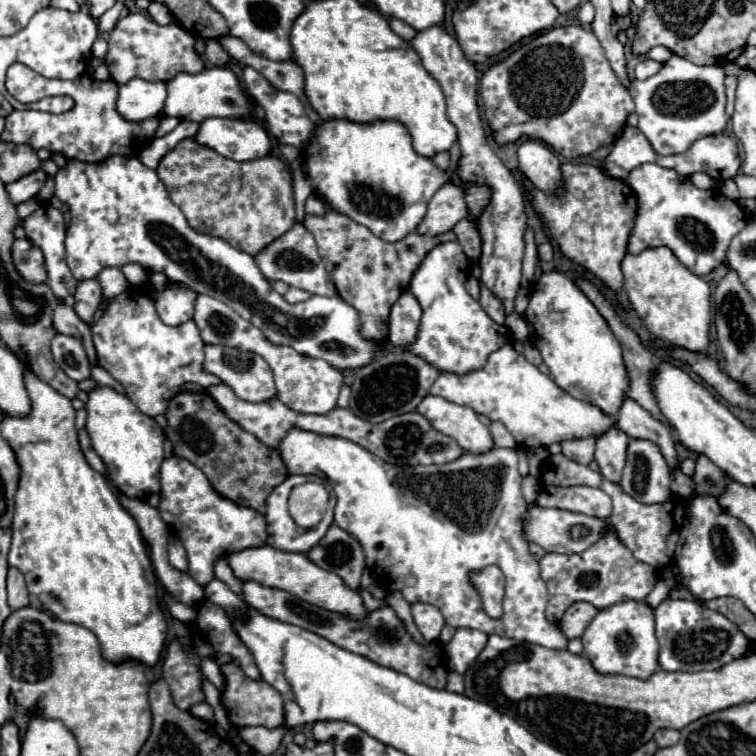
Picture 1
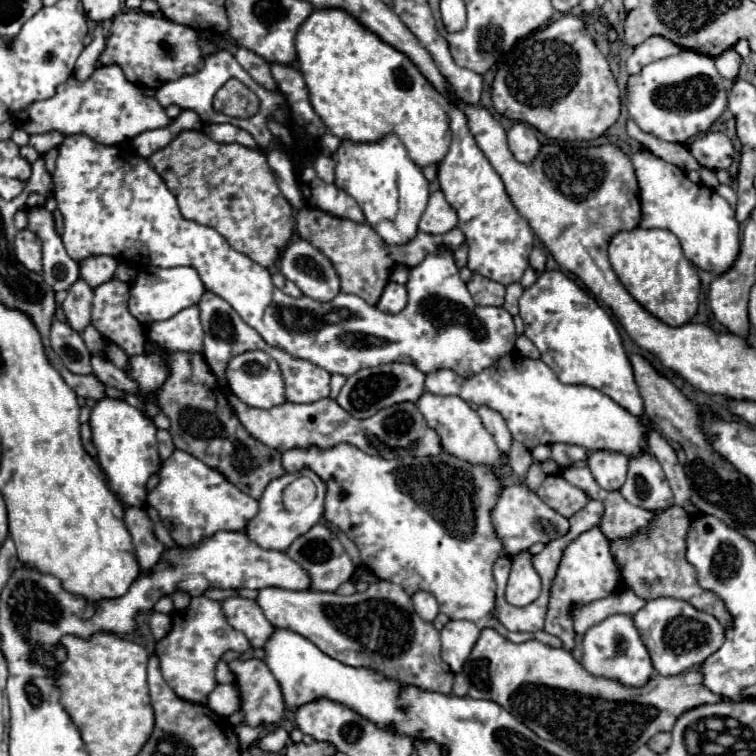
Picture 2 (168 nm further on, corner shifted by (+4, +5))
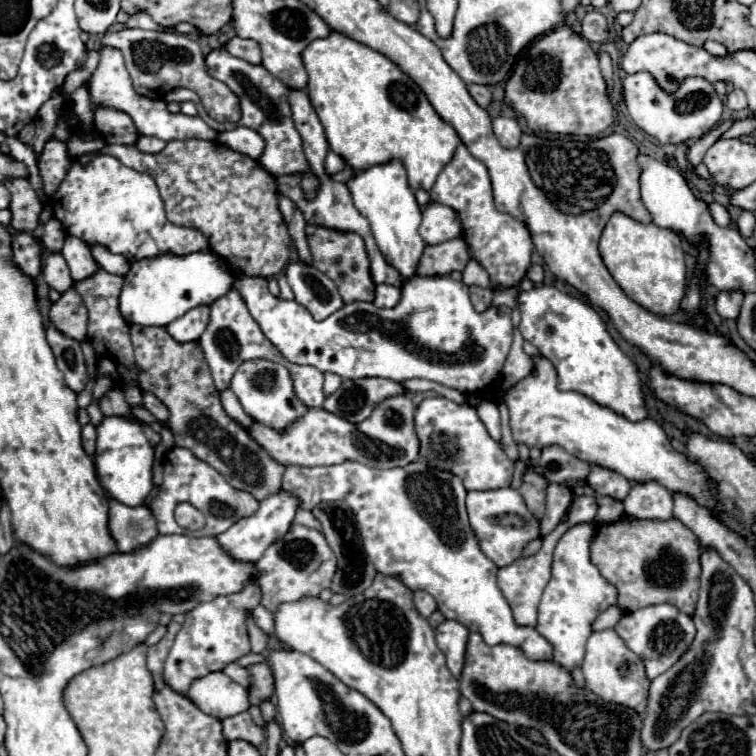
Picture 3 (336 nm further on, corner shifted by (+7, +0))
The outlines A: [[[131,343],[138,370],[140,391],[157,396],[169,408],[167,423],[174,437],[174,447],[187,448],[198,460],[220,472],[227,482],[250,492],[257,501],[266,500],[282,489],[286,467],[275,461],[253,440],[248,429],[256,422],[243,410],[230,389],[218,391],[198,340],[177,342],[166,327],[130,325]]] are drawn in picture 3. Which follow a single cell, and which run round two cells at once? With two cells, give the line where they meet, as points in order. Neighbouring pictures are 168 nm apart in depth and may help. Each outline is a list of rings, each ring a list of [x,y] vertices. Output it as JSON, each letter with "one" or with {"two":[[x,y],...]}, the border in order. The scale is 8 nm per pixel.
{"A":{"two":[[220,391],[219,400],[224,411],[247,429]]}}

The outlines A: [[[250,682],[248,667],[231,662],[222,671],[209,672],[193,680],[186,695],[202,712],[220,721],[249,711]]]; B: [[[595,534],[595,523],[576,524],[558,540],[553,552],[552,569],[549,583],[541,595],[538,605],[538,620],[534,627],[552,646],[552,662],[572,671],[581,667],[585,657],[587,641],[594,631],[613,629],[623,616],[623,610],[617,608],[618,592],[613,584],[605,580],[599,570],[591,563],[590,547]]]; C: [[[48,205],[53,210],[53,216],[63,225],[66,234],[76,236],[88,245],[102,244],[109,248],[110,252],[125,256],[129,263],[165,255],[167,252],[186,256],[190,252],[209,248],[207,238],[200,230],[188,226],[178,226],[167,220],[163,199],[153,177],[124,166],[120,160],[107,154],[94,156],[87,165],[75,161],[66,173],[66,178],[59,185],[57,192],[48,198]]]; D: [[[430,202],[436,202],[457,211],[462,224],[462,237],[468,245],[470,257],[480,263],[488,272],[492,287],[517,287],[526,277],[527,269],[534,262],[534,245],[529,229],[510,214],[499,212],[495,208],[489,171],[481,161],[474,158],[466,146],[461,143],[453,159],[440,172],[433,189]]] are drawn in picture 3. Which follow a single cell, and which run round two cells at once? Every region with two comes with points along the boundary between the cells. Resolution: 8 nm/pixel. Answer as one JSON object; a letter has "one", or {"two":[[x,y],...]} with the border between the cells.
{"A":{"two":[[222,671],[235,681],[248,688]]},"B":{"two":[[615,605],[607,607],[592,622],[591,627],[594,630]]},"C":"one","D":"one"}

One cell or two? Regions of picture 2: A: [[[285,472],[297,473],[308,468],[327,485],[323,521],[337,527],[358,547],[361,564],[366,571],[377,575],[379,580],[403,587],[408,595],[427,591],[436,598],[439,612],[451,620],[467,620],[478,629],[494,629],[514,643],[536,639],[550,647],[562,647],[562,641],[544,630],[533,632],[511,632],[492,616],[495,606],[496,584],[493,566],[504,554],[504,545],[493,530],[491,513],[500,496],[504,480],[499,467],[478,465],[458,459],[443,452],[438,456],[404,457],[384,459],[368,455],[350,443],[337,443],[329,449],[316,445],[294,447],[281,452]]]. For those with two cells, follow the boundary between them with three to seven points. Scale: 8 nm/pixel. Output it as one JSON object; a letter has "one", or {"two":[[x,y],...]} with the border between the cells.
{"A":"one"}

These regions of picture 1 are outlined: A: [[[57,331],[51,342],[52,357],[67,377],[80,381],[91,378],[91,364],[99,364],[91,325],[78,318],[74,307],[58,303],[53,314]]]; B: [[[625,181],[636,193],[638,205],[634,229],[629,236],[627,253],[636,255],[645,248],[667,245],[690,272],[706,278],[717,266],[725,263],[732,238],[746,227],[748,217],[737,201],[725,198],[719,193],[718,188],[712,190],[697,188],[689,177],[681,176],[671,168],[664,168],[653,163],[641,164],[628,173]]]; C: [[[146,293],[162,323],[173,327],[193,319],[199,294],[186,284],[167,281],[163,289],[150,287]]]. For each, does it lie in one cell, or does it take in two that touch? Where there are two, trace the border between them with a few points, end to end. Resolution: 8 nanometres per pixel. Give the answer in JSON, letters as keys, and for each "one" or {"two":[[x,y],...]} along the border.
{"A":{"two":[[57,333],[66,333],[76,337],[82,343],[90,365]]},"B":"one","C":"one"}

